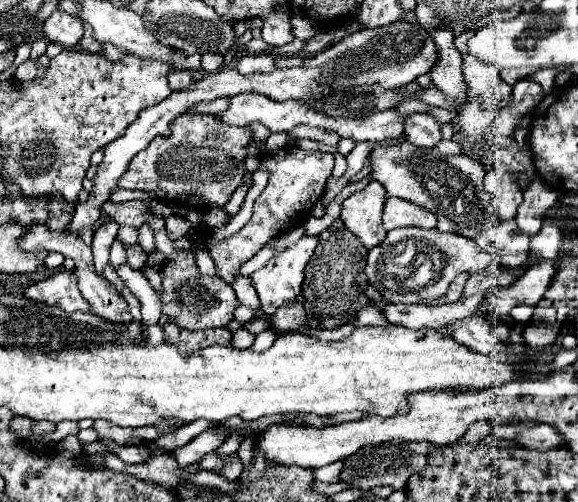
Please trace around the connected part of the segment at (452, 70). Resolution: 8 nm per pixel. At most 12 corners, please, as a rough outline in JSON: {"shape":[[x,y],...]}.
{"shape":[[450,27],[430,35],[438,61],[428,75],[450,101],[464,103],[462,53]]}

